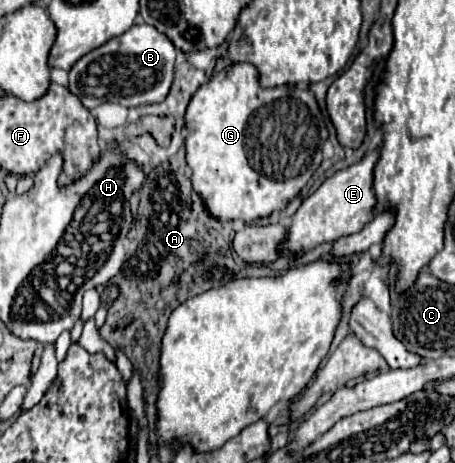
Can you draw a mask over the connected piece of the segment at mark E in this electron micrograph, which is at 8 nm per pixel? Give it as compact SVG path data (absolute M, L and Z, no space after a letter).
M380 148L366 154L360 162L338 170L334 176L326 178L322 186L310 194L298 212L294 214L294 222L288 228L288 238L280 244L290 252L306 252L322 242L334 242L342 236L354 234L362 230L376 216L376 194L374 194L374 166L380 158Z

